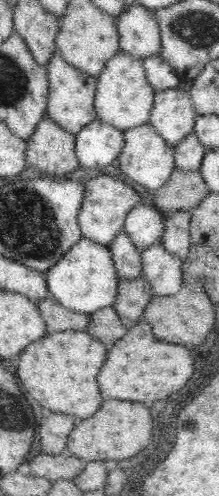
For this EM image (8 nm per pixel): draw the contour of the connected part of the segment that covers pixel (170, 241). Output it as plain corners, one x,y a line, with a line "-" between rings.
174,211
164,214
164,235
160,237
160,245
181,260
188,255
190,245
189,224
191,215
189,211

